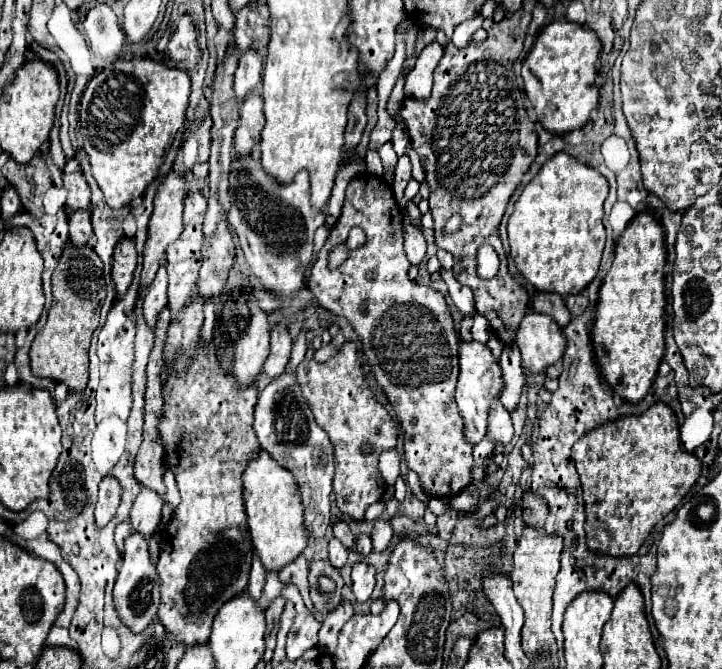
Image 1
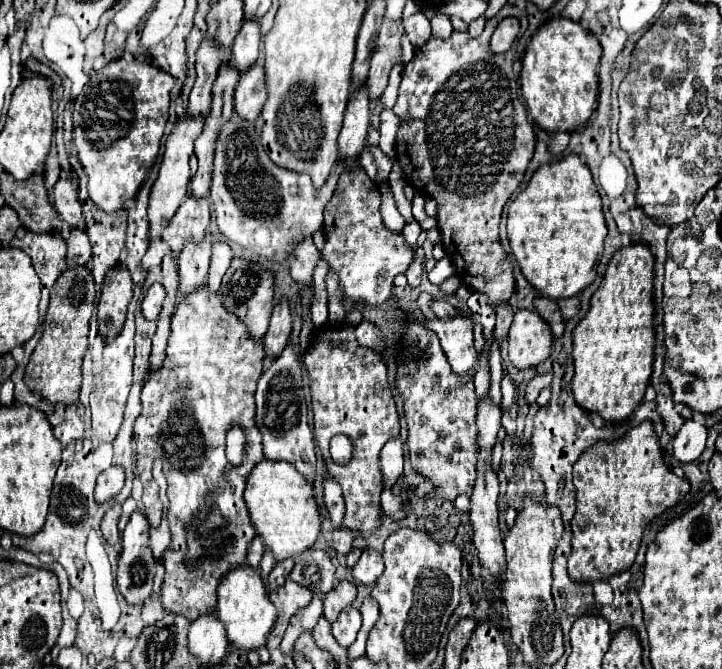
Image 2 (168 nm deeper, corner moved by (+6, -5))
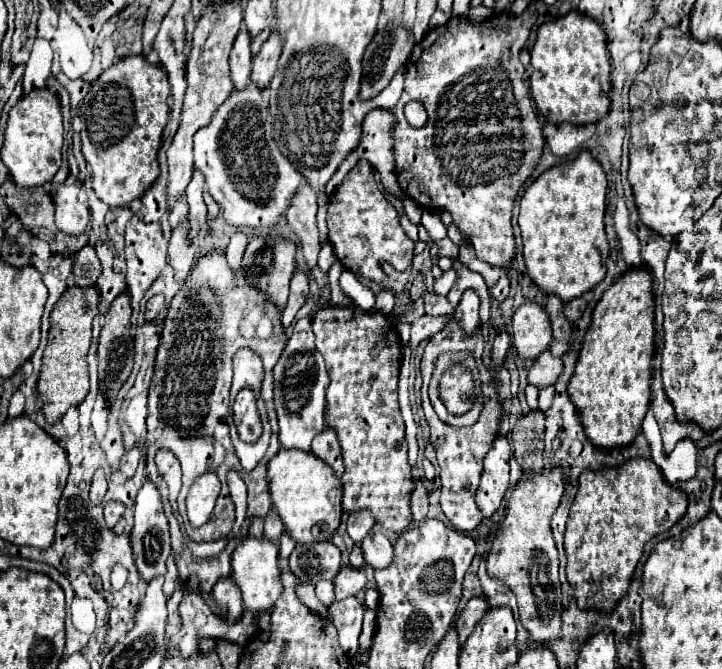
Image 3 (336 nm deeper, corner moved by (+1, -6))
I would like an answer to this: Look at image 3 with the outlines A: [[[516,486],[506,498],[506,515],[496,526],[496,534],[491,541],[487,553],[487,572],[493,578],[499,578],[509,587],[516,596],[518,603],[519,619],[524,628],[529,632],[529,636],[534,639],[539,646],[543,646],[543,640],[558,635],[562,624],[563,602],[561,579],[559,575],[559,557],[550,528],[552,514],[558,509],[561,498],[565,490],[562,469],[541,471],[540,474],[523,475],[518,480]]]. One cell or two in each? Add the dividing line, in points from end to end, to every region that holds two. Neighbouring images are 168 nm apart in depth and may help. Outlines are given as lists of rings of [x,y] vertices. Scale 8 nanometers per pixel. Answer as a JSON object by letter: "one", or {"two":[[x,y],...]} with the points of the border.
{"A":"one"}

